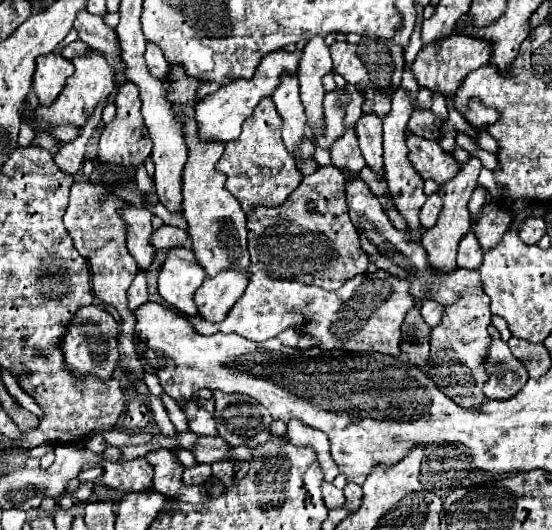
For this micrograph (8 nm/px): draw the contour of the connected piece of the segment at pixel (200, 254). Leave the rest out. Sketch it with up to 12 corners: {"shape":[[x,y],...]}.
{"shape":[[173,66],[183,122],[183,218],[199,266],[251,274],[245,212],[215,170],[223,142],[197,138],[201,82]]}

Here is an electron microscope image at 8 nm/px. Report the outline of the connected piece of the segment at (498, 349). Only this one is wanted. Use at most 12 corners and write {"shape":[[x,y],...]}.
{"shape":[[489,328],[487,398],[513,398],[529,380],[499,330]]}

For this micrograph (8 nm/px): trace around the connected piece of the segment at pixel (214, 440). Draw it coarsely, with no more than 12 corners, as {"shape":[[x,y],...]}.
{"shape":[[199,436],[191,452],[199,464],[231,460],[219,436]]}

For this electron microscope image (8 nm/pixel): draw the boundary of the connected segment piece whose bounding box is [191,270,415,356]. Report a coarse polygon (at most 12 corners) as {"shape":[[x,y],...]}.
{"shape":[[263,270],[223,322],[253,342],[285,328],[323,350],[399,356],[409,282],[383,270],[333,292]]}

